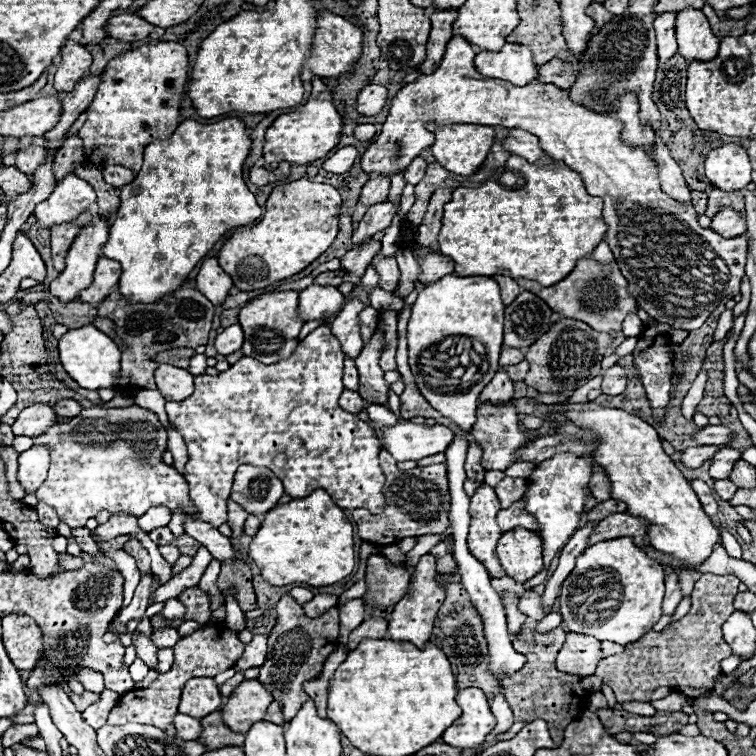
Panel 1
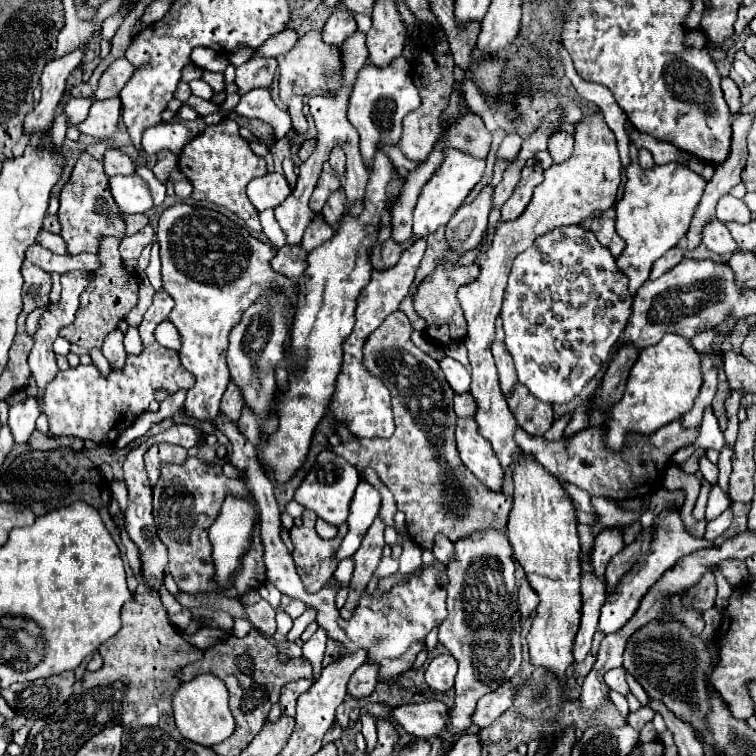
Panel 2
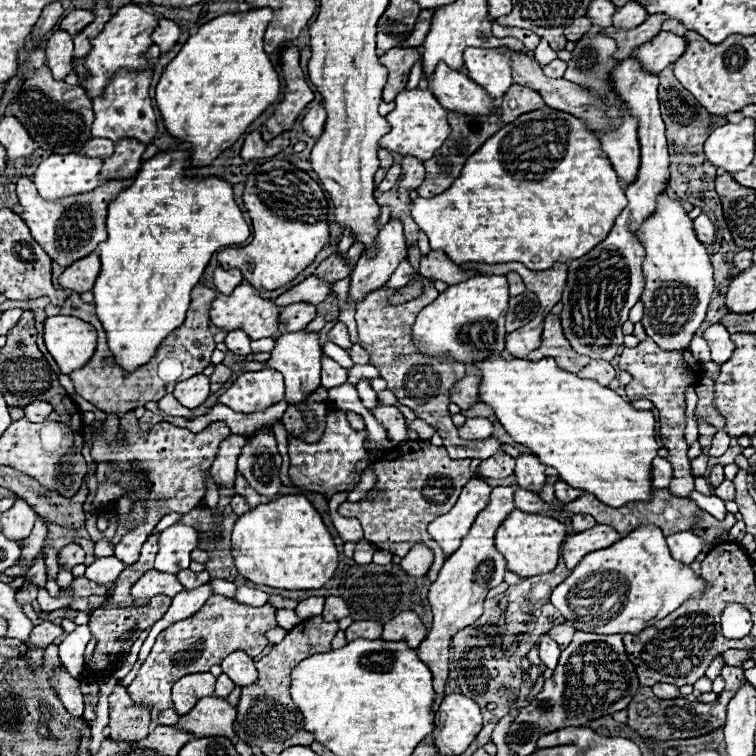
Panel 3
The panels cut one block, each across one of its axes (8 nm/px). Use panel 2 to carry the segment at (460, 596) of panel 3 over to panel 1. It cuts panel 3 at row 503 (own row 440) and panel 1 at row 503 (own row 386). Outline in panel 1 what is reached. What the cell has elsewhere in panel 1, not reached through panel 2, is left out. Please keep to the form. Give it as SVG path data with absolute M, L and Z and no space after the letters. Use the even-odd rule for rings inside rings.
M482 484L476 494L470 498L470 532L468 532L468 548L478 558L490 578L504 576L504 570L496 558L496 544L502 536L502 530L496 522L496 514L500 512L498 496L494 494L492 486Z

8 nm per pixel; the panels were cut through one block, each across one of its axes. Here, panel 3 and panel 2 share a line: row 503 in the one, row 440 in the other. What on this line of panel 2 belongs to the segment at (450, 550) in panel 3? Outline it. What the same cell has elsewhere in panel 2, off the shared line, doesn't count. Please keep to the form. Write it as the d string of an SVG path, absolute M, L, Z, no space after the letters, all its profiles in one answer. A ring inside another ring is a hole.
M472 418L468 420L458 420L456 428L456 444L458 444L458 454L464 466L490 490L502 492L506 472L498 462L496 452L492 452L490 442L480 436L478 426Z

